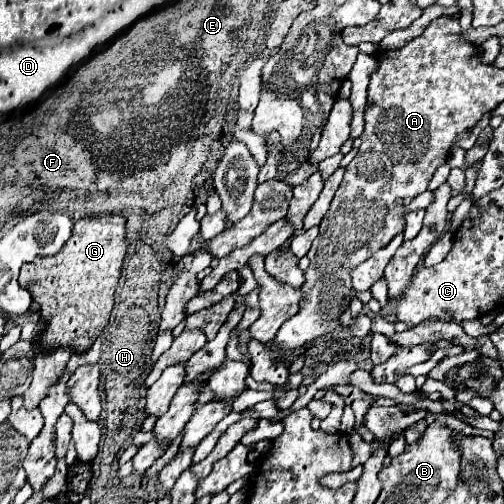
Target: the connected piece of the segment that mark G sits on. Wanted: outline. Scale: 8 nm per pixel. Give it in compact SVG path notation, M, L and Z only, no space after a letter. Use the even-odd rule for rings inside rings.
M104 215L78 219L72 227L72 237L56 255L36 257L32 263L24 263L18 281L40 303L42 319L46 321L40 337L44 347L68 345L74 353L84 353L106 327L126 257L126 233L120 233L118 225L124 225L120 221L126 221L126 217Z

